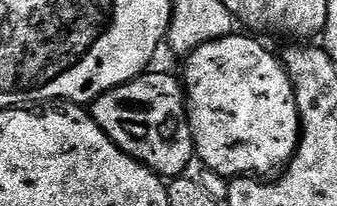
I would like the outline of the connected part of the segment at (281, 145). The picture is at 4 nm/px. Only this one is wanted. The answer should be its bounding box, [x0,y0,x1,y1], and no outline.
[183,32,301,180]

